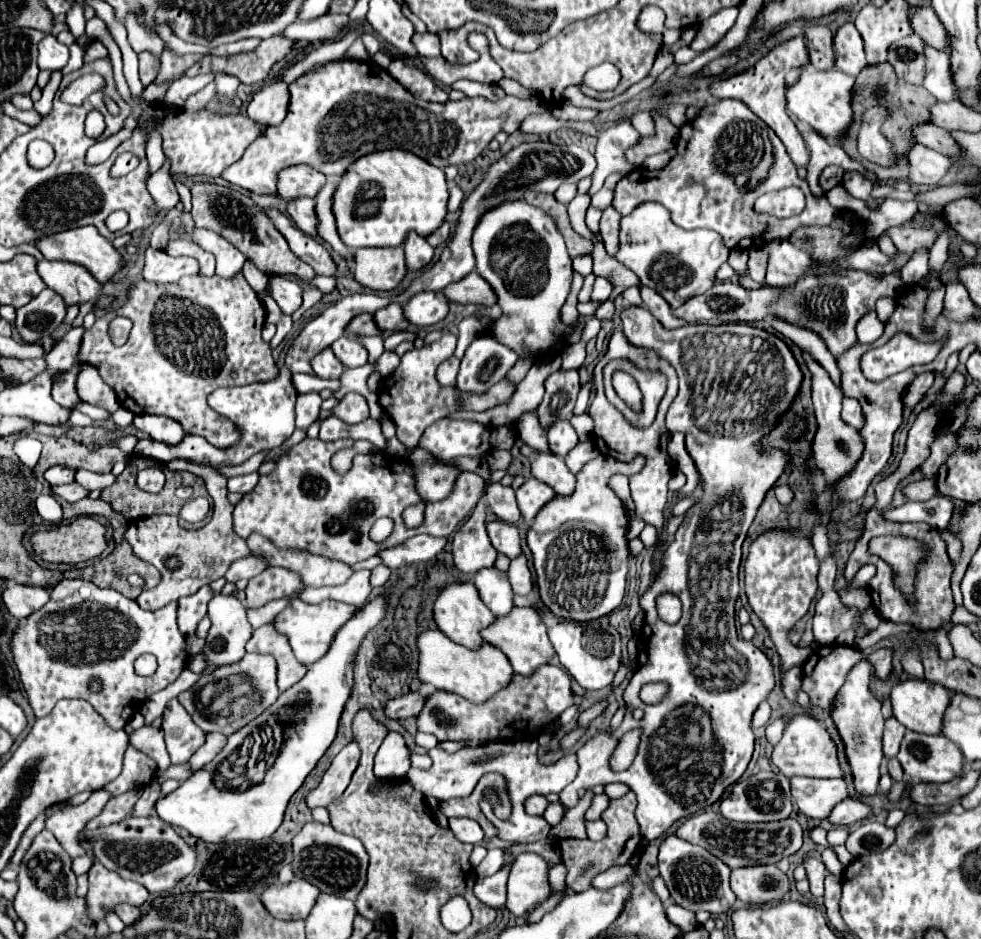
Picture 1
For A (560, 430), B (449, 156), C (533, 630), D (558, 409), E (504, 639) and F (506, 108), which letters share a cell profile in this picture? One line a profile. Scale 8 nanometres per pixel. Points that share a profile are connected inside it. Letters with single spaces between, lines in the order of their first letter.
A
B F
C E
D

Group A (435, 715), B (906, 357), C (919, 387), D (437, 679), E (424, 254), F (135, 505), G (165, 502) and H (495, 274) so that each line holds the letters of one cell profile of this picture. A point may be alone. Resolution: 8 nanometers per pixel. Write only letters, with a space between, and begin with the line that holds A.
A
B
C
D
E
F G
H

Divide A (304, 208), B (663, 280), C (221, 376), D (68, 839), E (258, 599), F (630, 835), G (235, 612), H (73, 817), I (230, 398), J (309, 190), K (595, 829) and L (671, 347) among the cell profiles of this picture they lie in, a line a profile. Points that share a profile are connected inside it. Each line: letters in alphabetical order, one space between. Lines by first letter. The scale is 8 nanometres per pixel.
A
B
C
D H
E
F
G
I
J
K
L

